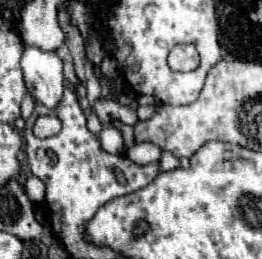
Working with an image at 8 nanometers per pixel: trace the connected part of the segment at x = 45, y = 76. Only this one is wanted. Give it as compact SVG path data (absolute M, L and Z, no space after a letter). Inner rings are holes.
M27 47L23 51L21 69L27 91L35 103L55 109L63 97L63 61L59 55L37 47Z

